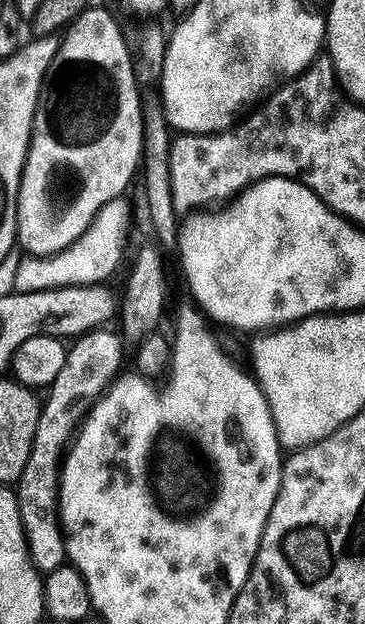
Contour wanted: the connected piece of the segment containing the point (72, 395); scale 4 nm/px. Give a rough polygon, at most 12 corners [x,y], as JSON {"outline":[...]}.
{"outline":[[106,327],[69,346],[16,486],[30,557],[68,561],[62,462],[123,372]]}

